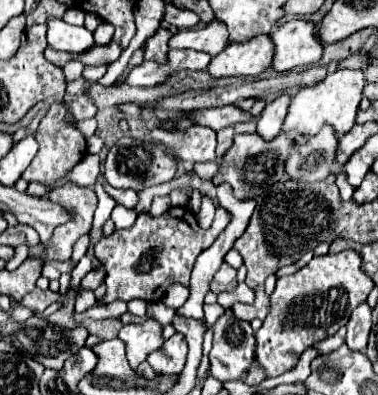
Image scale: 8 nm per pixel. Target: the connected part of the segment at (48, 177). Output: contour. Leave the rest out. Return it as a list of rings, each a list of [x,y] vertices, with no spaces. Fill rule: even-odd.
[[[52,104],[46,112],[46,116],[42,118],[38,130],[36,130],[36,142],[40,144],[40,150],[36,154],[36,158],[30,162],[30,166],[26,168],[26,172],[22,174],[24,180],[28,182],[54,182],[60,180],[62,176],[66,176],[86,154],[86,138],[76,130],[76,126],[66,118],[66,110],[64,104]]]

